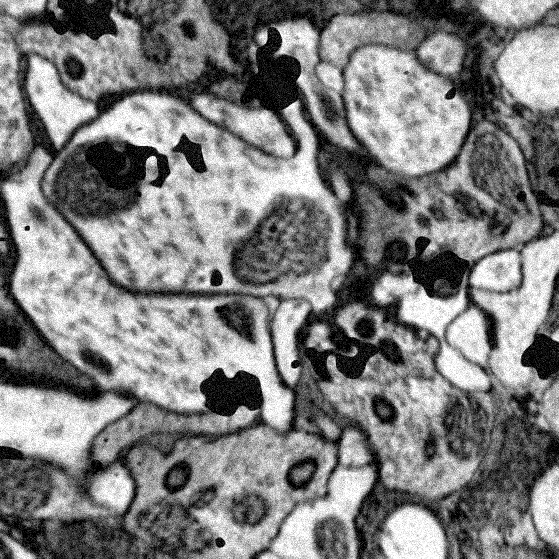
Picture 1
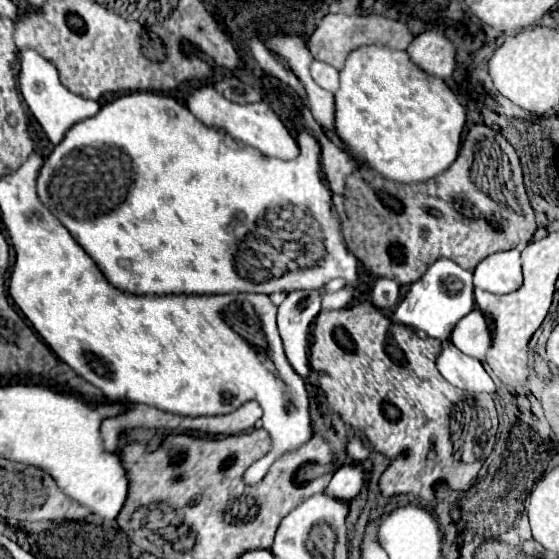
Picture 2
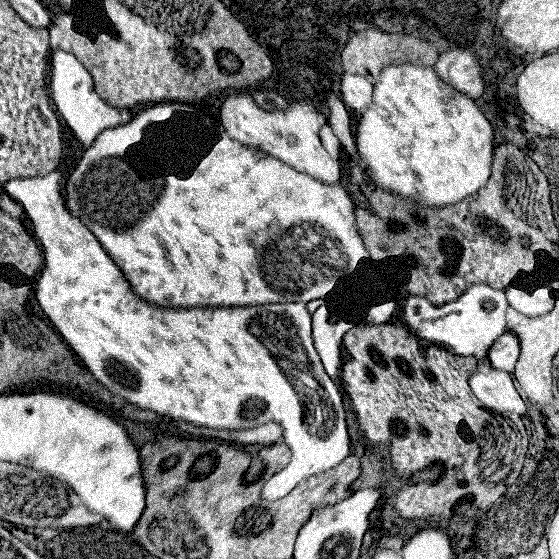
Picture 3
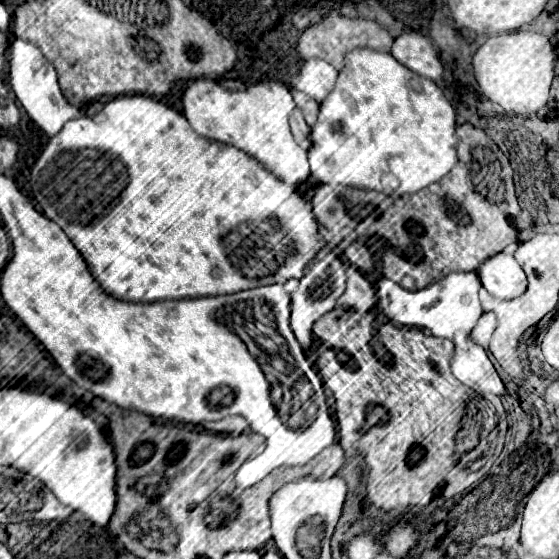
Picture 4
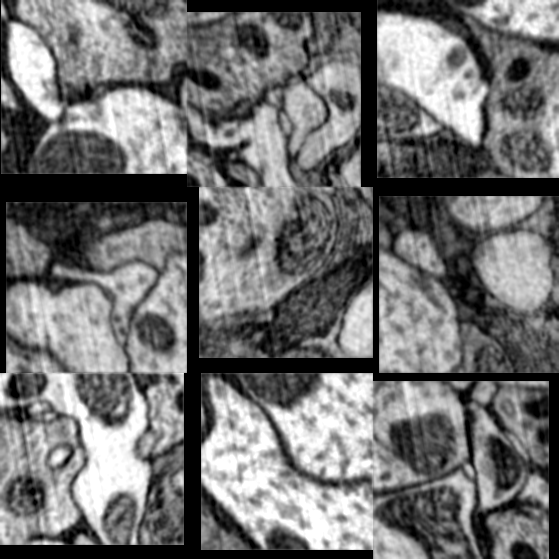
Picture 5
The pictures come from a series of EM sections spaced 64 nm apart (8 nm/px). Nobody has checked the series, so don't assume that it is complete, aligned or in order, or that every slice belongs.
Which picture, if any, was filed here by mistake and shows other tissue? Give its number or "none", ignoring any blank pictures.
none

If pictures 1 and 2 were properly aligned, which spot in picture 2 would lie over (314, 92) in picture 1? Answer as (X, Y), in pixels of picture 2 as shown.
(314, 92)

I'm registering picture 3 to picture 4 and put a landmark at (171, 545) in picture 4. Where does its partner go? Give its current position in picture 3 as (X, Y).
(193, 555)

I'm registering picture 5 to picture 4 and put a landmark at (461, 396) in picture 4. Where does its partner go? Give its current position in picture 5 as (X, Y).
(287, 194)

